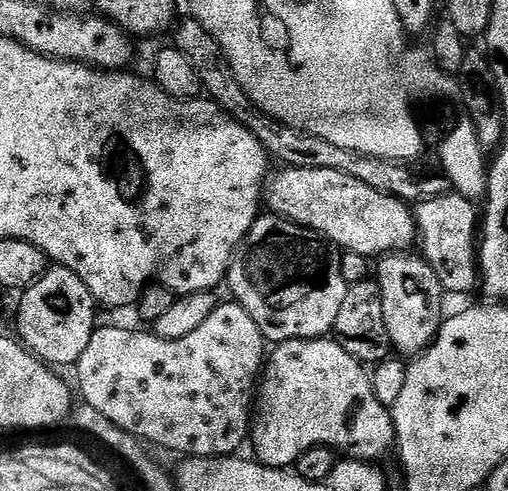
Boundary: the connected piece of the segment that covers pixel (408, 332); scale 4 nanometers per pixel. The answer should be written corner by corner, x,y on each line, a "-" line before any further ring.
417,252
386,254
376,263
375,281
383,292
383,320
387,320
394,351
401,356
416,356
428,350
443,325
443,291
433,265

